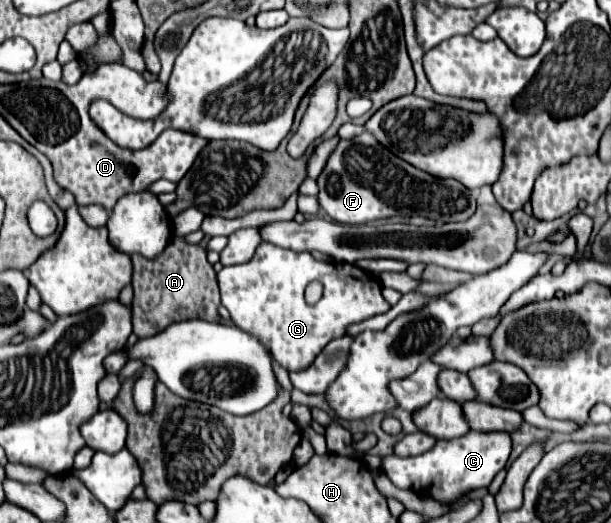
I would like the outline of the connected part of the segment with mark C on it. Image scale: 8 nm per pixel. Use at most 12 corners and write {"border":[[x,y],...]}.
{"border":[[509,433],[437,441],[383,457],[399,489],[439,501],[489,487],[507,465]]}

